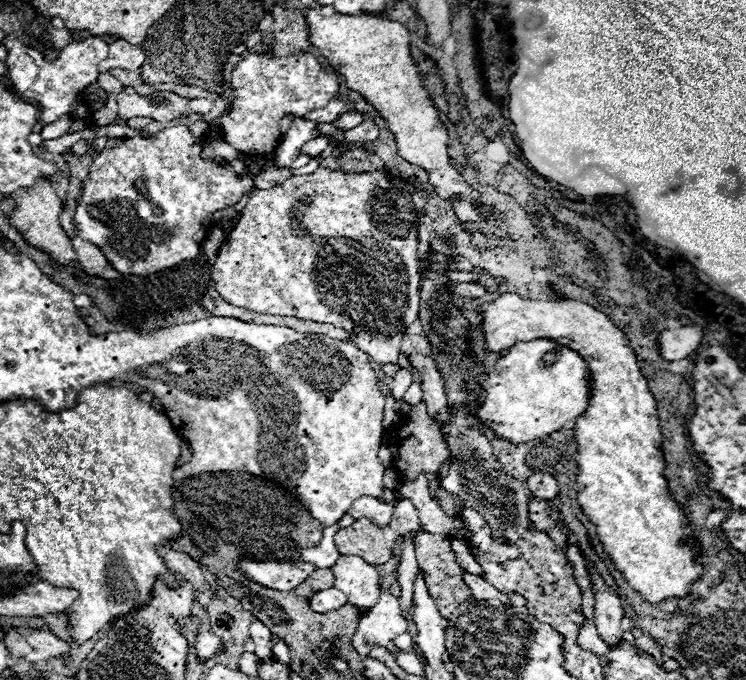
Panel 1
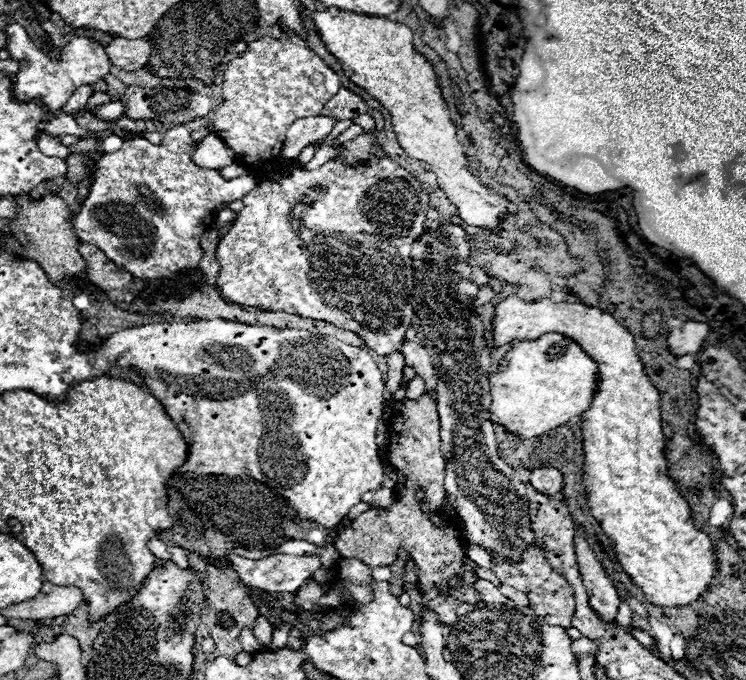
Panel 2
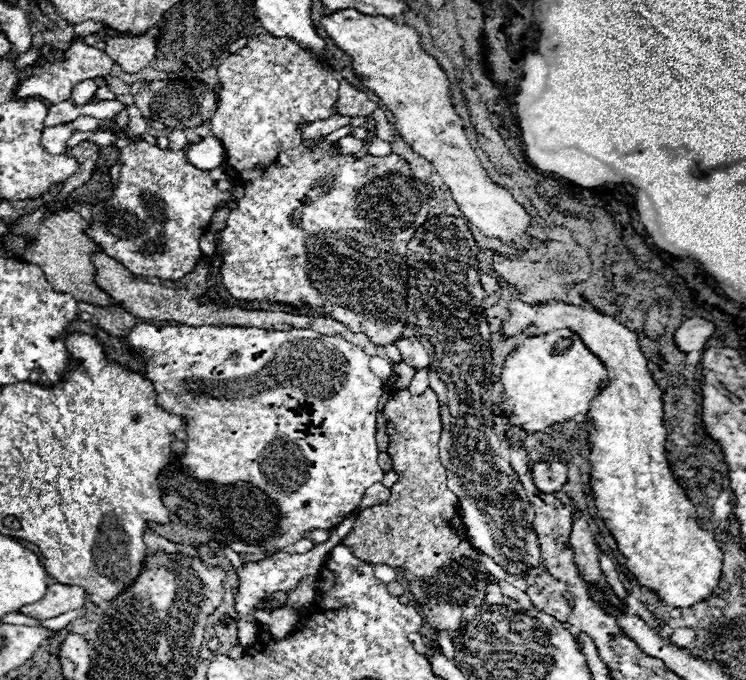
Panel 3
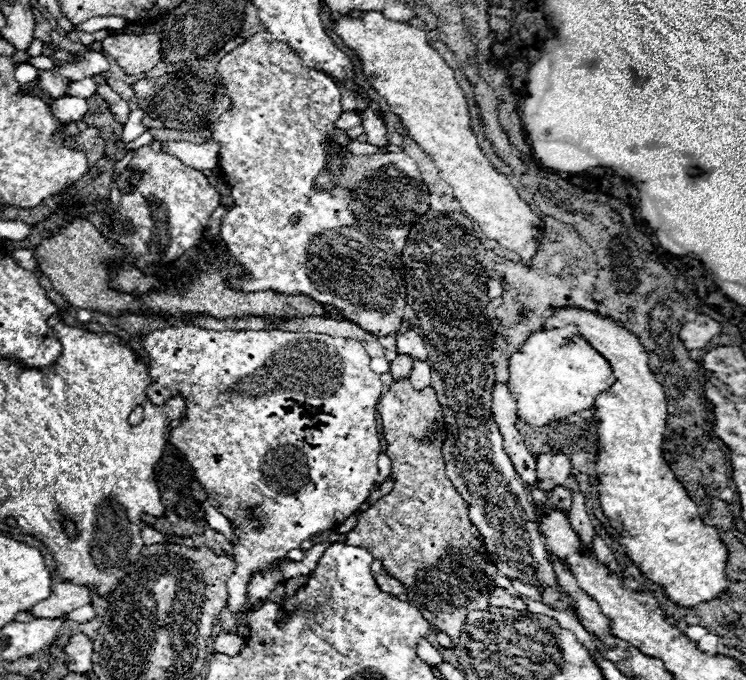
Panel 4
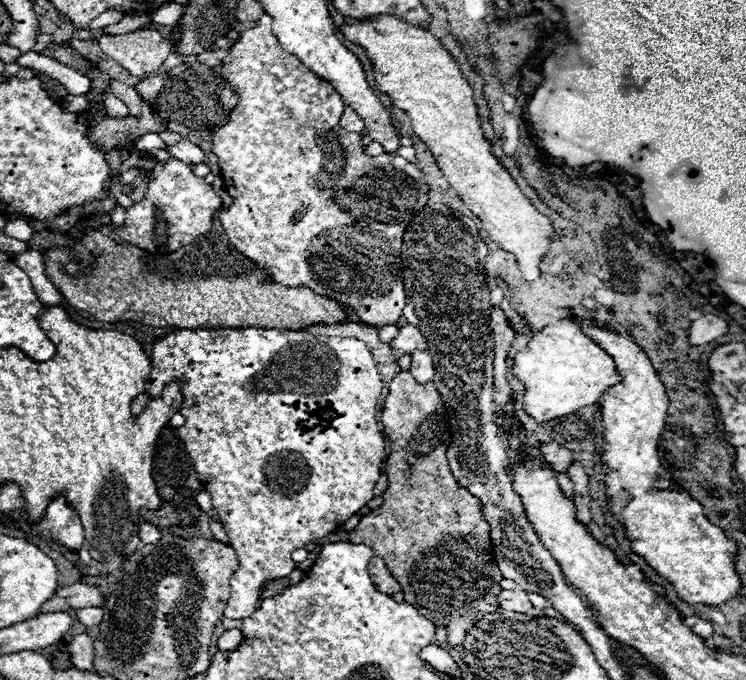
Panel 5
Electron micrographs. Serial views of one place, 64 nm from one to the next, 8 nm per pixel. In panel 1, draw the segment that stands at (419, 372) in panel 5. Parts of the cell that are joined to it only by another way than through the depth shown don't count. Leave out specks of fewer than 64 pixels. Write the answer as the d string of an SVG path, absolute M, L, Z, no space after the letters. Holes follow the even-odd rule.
M412 384L412 386L406 390L404 400L406 400L410 406L420 404L420 402L422 402L422 388L420 388L420 384Z

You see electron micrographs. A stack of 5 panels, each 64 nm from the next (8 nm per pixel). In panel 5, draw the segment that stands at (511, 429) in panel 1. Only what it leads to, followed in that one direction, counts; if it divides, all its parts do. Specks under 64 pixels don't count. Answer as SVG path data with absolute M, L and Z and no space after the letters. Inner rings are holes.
M568 316L536 332L530 342L514 356L512 374L524 384L522 408L538 424L568 416L582 406L592 406L614 384L620 382L614 360L582 334L580 324Z

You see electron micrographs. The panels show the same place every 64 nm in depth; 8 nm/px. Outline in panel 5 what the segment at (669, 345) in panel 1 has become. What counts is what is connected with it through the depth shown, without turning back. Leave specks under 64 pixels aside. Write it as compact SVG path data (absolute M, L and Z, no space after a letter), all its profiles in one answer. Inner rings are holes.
M704 314L698 320L694 320L688 328L688 344L690 346L702 346L712 342L718 336L724 336L728 332L728 324L714 316L714 314Z

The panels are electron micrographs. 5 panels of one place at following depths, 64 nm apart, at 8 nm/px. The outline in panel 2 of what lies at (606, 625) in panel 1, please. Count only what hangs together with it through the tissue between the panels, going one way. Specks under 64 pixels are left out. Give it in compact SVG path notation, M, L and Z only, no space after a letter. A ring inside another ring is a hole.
M580 530L576 532L574 546L576 546L576 560L578 560L582 580L584 580L584 588L588 592L588 600L590 600L596 616L600 616L604 622L614 622L618 616L620 598L618 598L610 578L598 564L594 552L588 548L586 540L582 538Z

